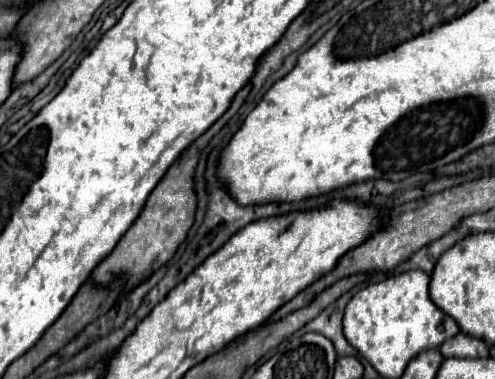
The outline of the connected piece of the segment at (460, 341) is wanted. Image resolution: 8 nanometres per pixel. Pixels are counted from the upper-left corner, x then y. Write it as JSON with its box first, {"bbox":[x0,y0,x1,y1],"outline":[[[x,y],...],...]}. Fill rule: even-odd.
{"bbox":[441,332,477,358],"outline":[[[459,332],[457,336],[445,340],[445,344],[441,344],[441,354],[445,358],[457,356],[457,358],[475,358],[477,356],[477,338]]]}

